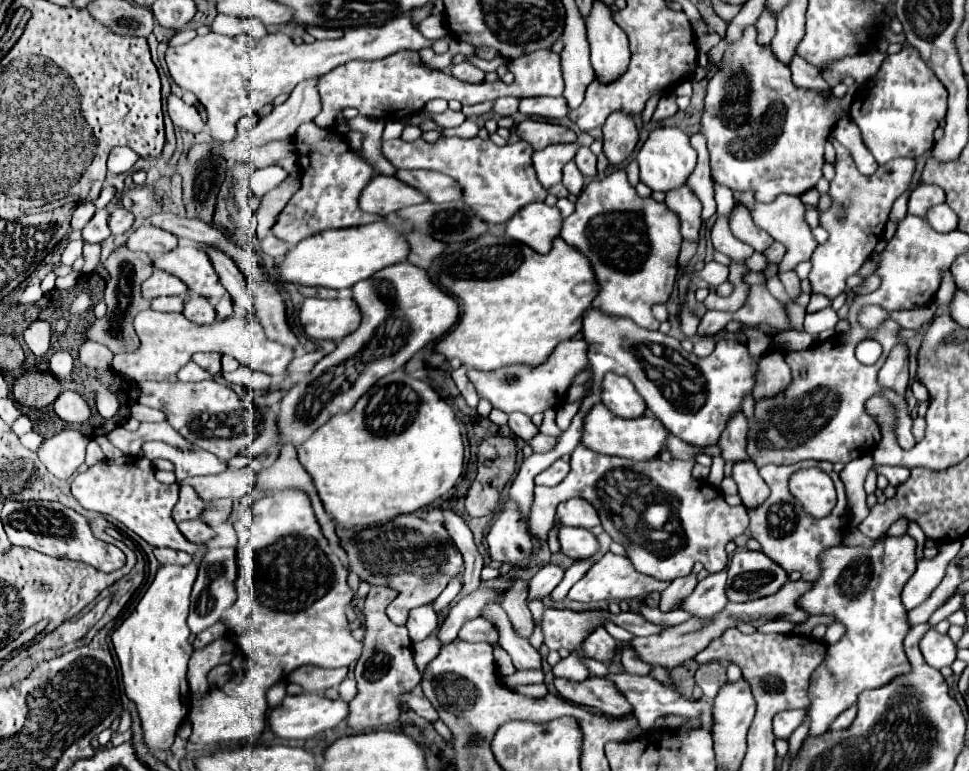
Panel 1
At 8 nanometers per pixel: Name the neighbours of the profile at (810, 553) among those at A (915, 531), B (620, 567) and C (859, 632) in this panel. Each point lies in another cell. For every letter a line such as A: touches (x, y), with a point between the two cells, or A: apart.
A: apart
B: apart
C: touches (821, 555)

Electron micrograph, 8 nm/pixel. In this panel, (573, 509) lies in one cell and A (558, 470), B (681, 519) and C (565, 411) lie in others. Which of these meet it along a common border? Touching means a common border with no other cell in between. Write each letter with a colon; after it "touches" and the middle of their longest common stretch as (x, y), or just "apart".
A: apart
B: touches (582, 498)
C: apart

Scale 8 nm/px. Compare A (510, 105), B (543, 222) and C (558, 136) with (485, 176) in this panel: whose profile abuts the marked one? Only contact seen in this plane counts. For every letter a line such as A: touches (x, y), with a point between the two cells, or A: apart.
A: apart
B: touches (521, 208)
C: touches (528, 144)

